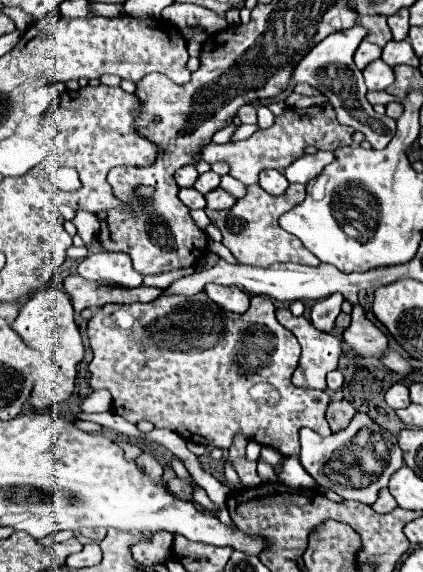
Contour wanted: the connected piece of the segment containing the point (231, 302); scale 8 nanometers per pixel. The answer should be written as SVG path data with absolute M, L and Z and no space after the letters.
M208 283L208 287L204 287L204 291L208 293L208 297L218 303L220 307L234 311L234 313L244 313L250 305L250 297L246 291L242 291L240 287L222 287L216 283Z

